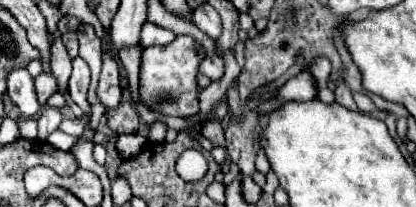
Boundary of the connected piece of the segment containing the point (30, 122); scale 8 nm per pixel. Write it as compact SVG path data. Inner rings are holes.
M26 119L22 123L18 123L20 127L20 137L26 137L26 139L36 139L38 135L38 125L36 125L36 119Z

